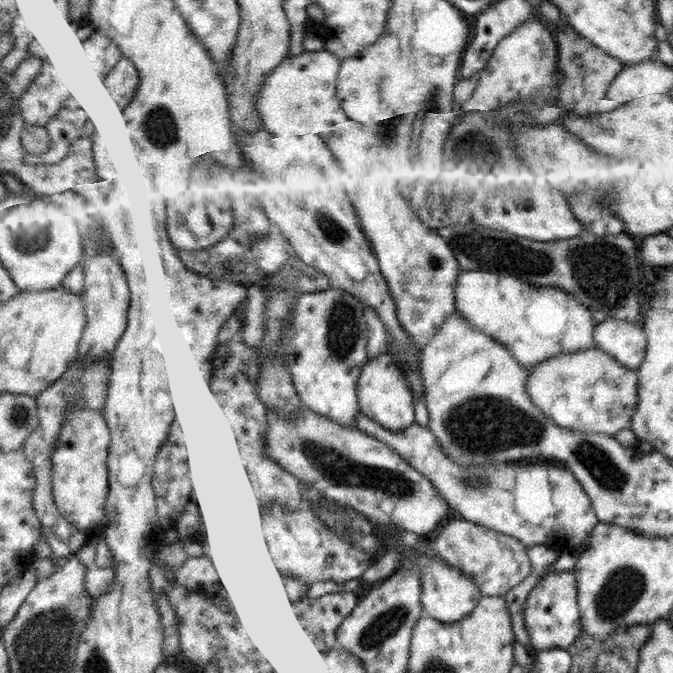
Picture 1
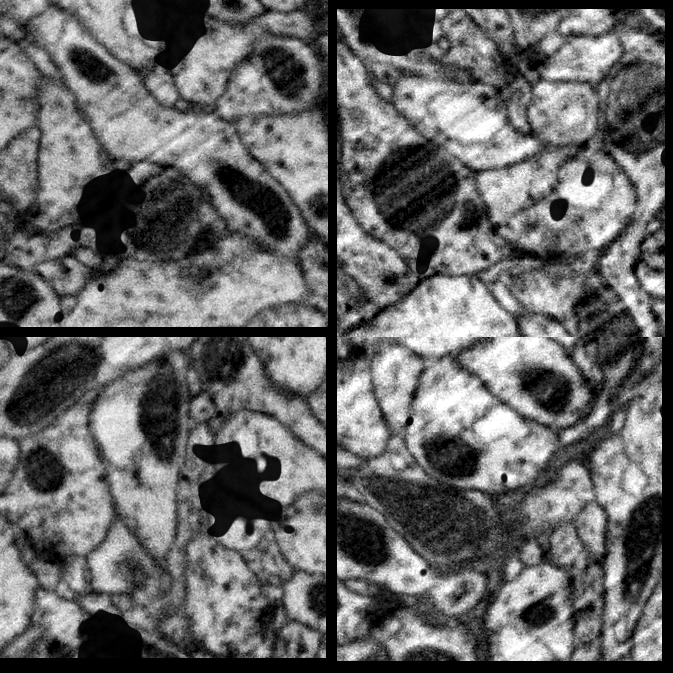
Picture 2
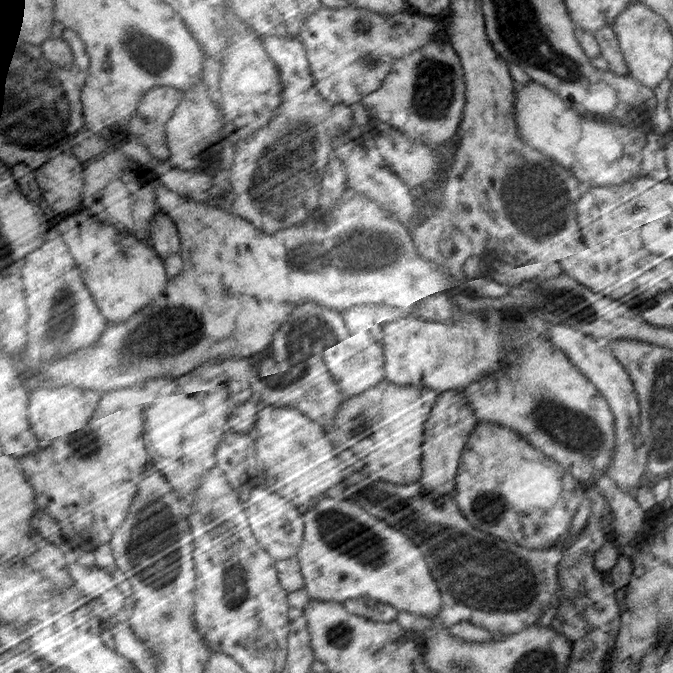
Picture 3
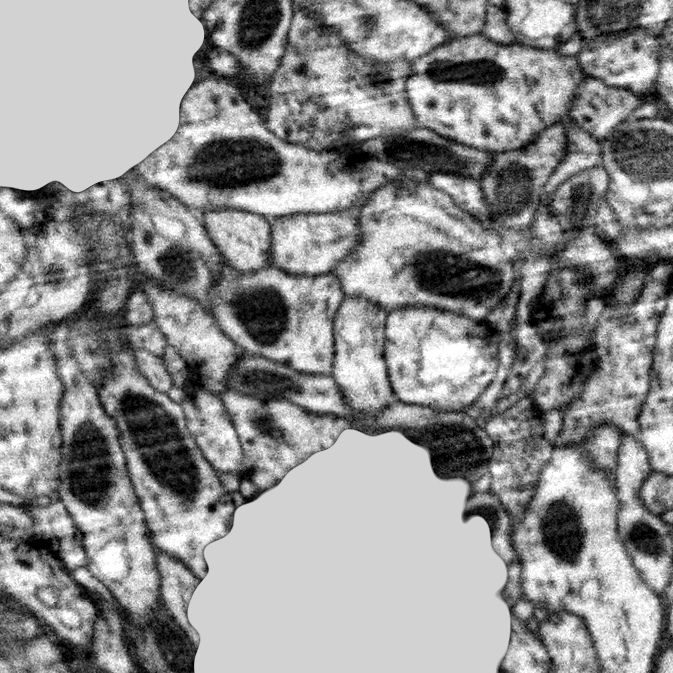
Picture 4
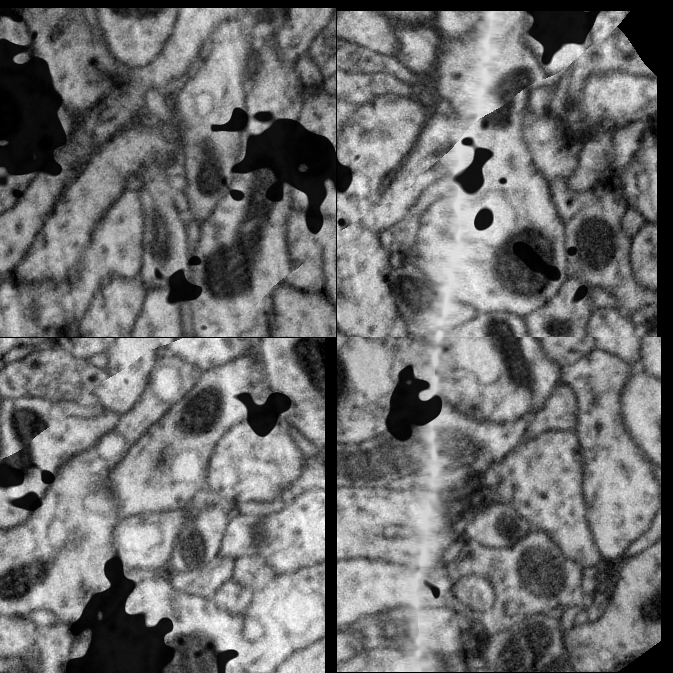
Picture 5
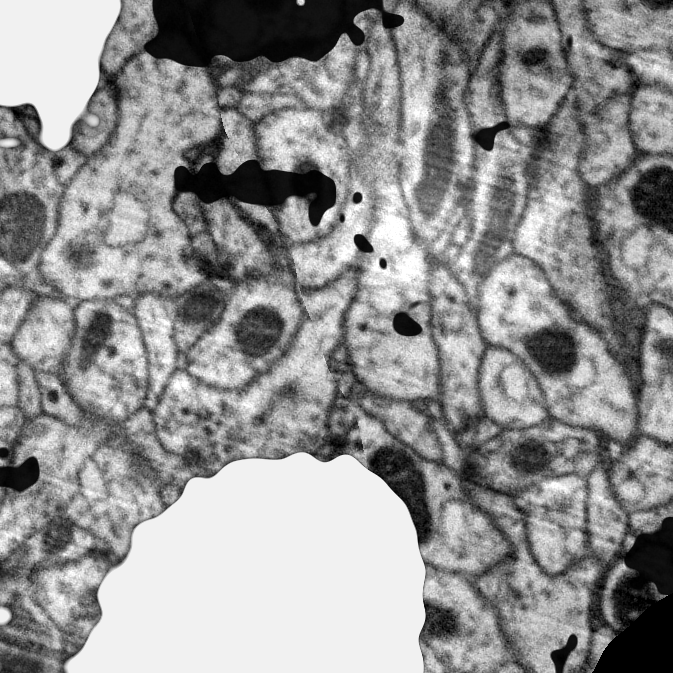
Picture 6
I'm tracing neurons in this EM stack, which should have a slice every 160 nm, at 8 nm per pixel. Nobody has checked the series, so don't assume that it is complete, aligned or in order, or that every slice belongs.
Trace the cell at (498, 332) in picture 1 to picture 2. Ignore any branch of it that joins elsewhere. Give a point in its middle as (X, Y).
(448, 324)

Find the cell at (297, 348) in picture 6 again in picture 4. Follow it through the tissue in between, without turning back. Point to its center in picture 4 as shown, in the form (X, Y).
(406, 220)

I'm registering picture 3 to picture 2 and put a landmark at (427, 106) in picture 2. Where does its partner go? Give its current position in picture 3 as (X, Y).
(568, 121)

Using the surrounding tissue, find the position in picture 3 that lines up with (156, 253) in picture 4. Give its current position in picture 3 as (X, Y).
(282, 327)

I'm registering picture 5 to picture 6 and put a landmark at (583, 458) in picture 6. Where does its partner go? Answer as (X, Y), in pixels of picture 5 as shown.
(13, 377)

